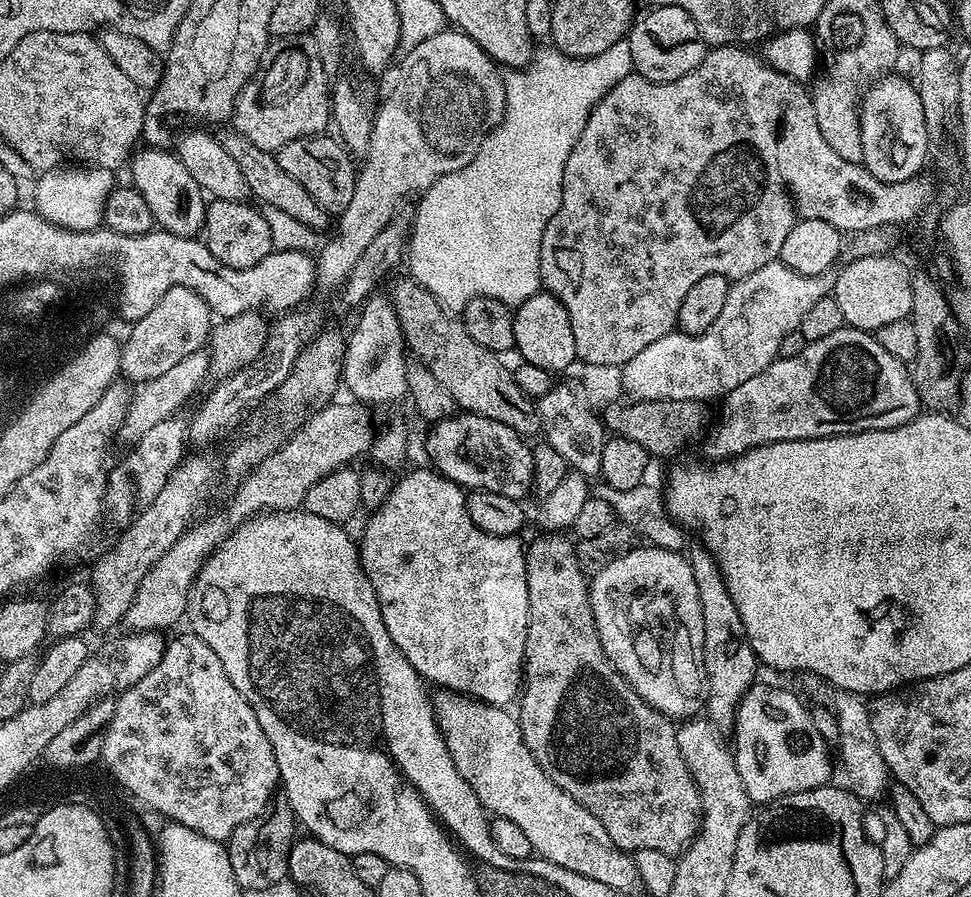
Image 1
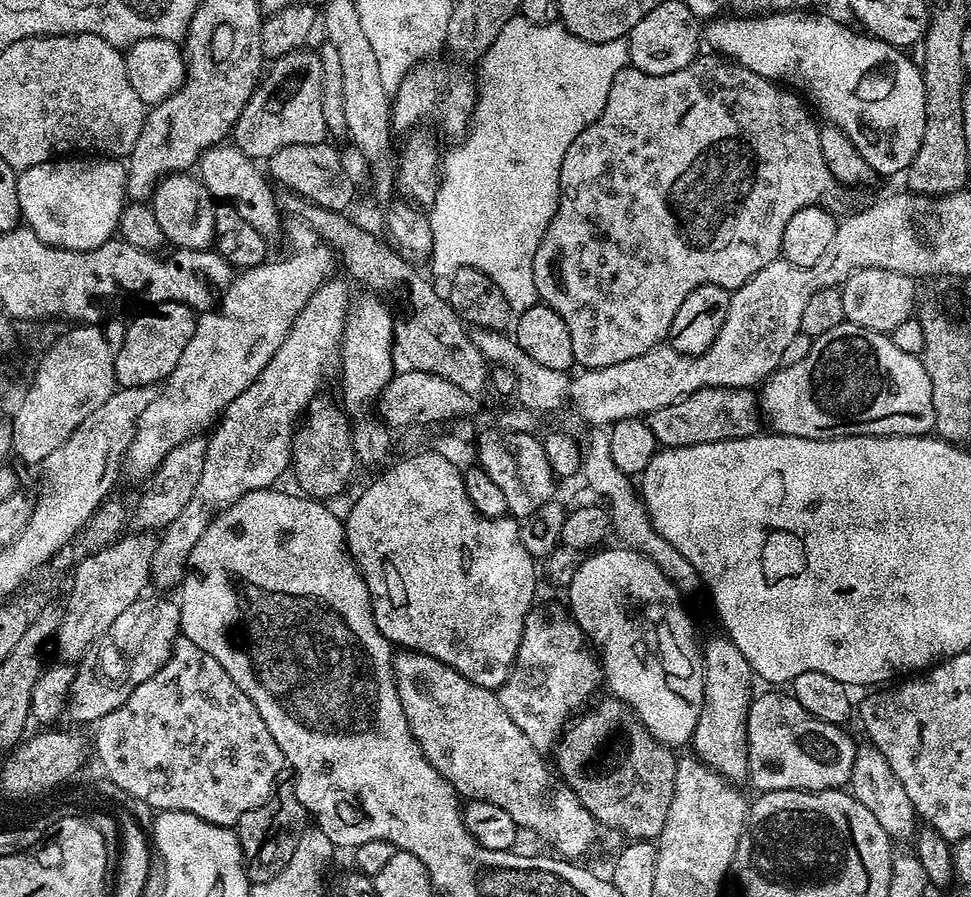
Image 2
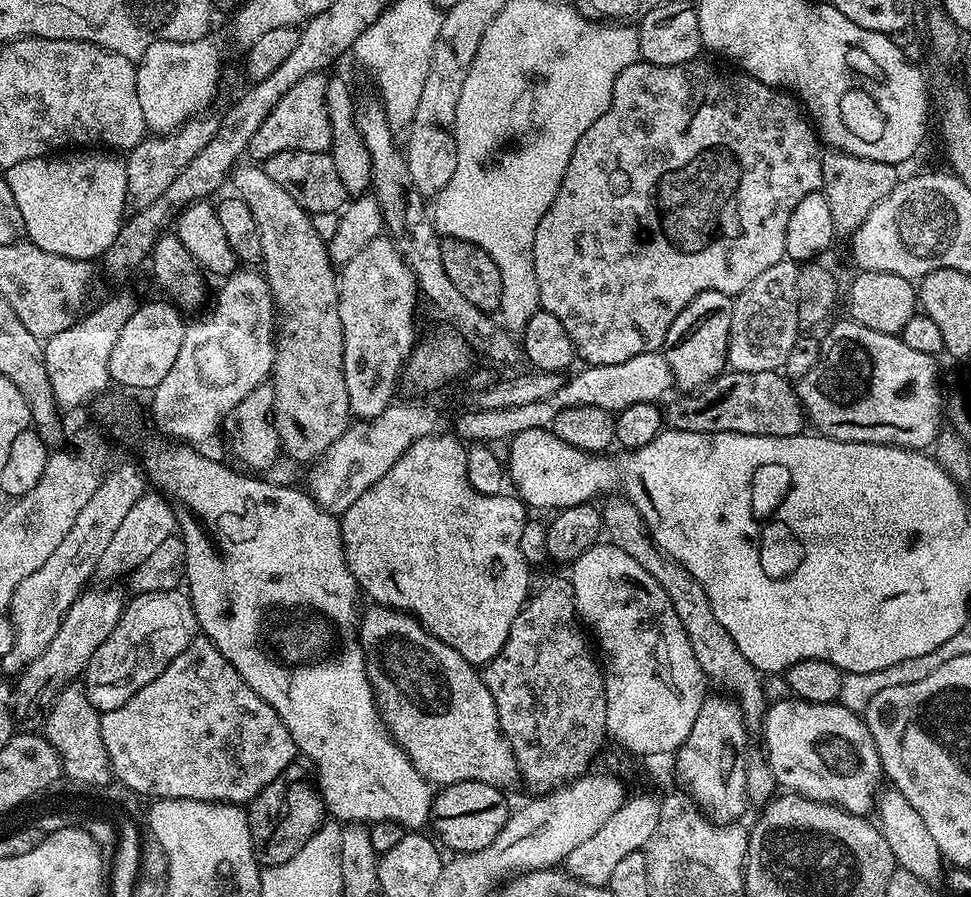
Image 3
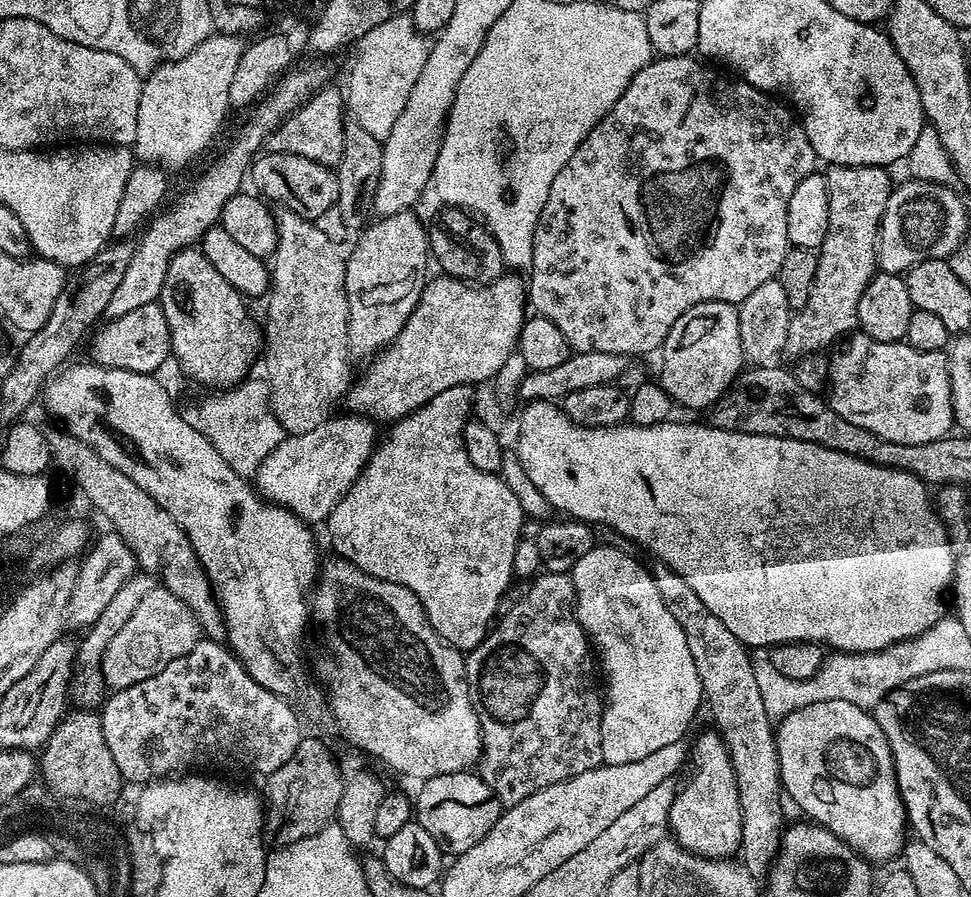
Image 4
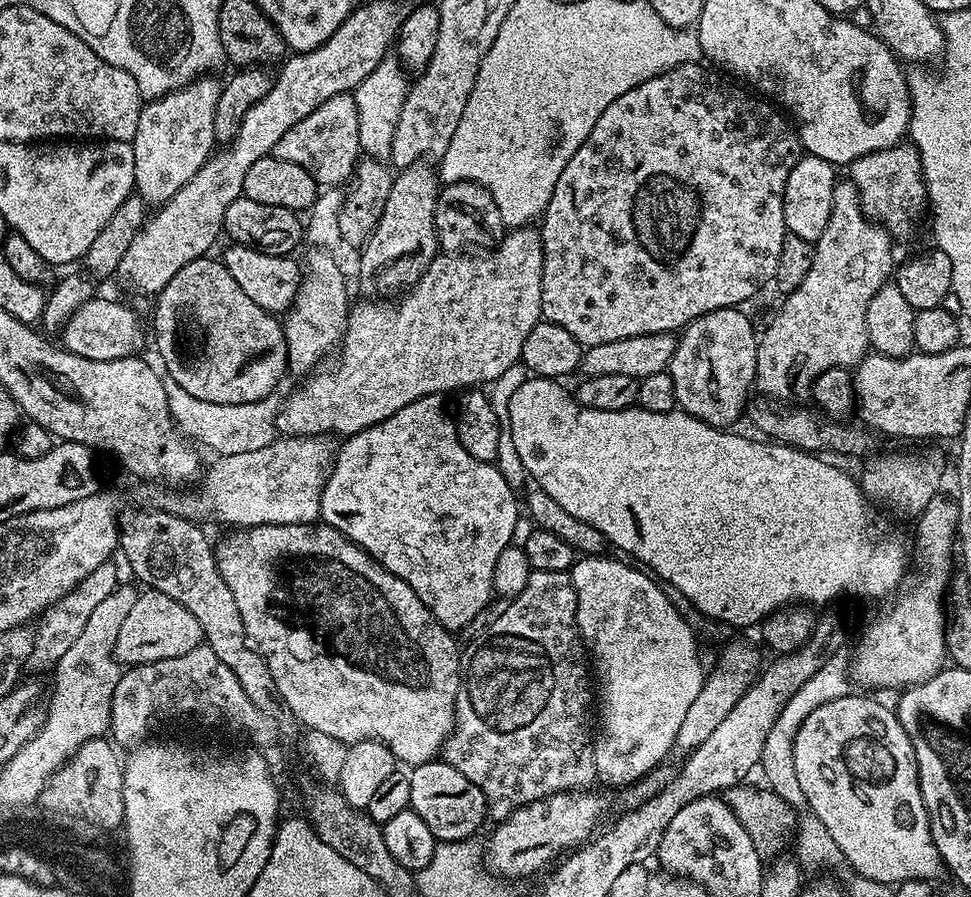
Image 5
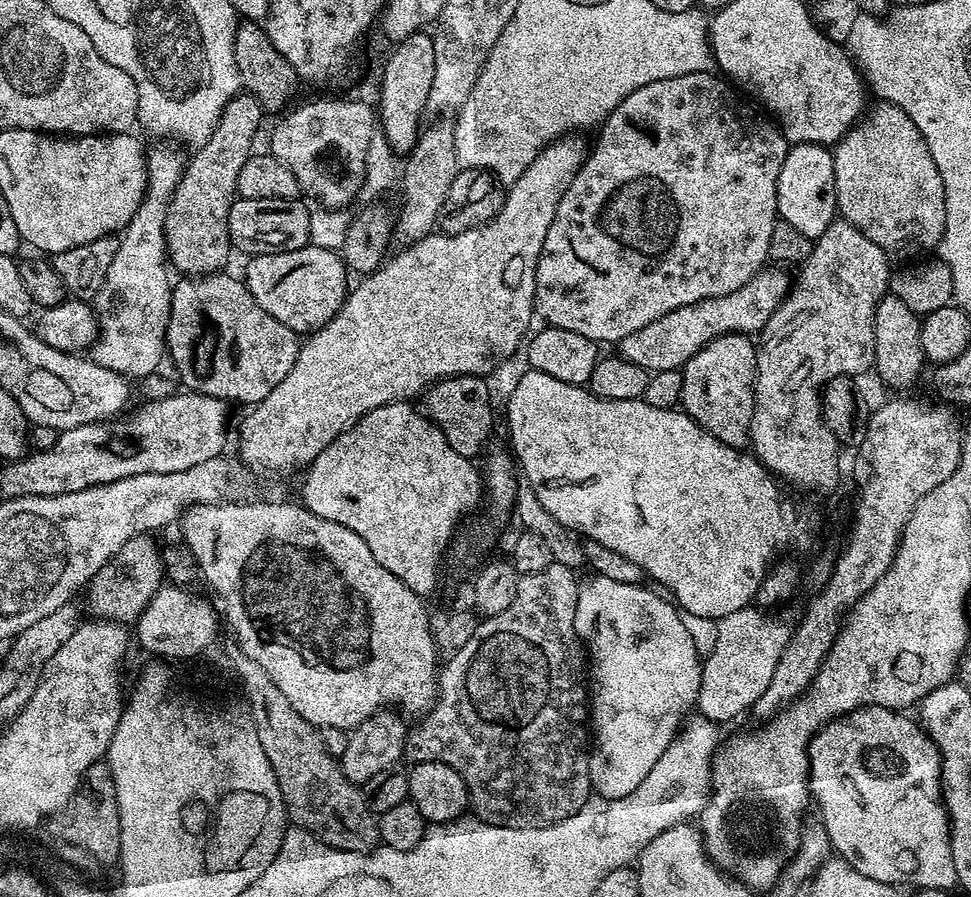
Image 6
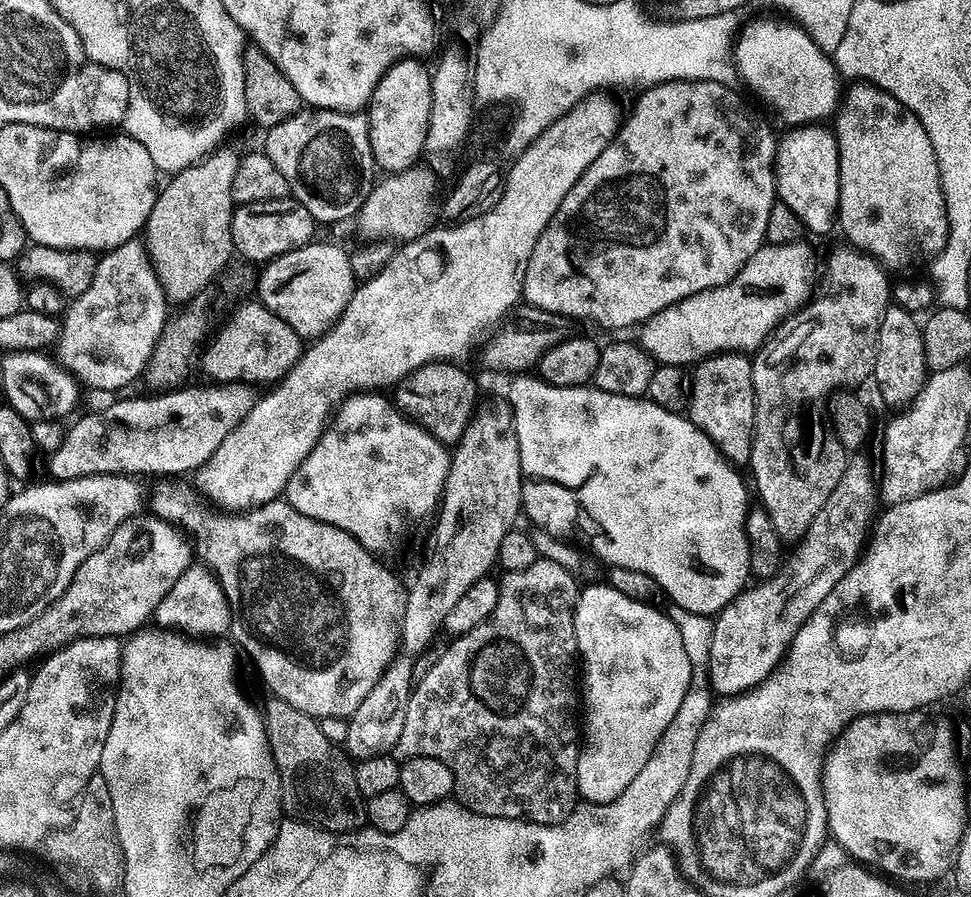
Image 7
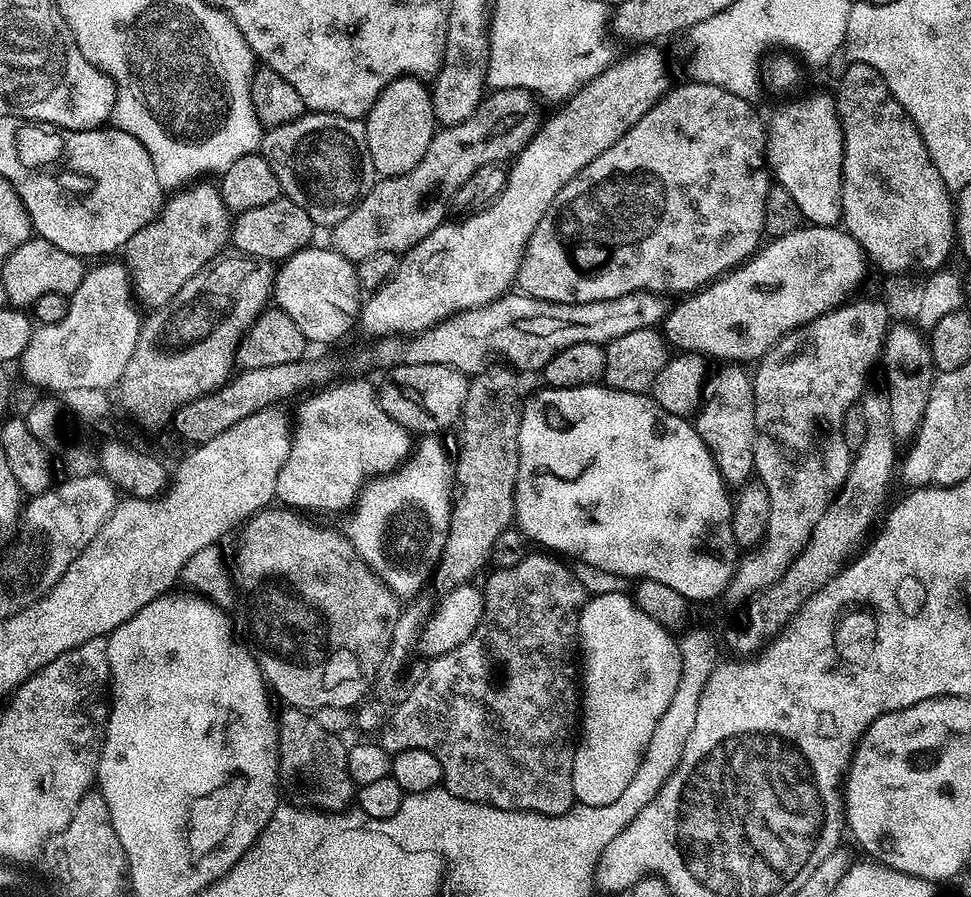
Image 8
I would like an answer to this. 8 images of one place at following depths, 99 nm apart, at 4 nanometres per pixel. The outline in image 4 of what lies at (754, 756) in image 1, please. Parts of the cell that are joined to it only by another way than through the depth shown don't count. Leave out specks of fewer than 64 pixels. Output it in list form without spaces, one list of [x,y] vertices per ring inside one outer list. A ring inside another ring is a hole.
[[[826,701],[816,702],[814,705],[804,706],[800,710],[787,714],[784,720],[779,721],[775,727],[776,744],[778,752],[778,762],[780,763],[780,776],[783,782],[783,789],[800,804],[805,817],[809,821],[822,825],[826,830],[830,830],[838,838],[842,838],[851,846],[854,851],[860,853],[865,860],[877,862],[876,860],[892,860],[901,855],[906,847],[906,817],[904,814],[904,802],[900,797],[898,782],[896,781],[896,767],[892,751],[888,745],[888,738],[882,726],[876,721],[875,715],[871,711],[854,706],[853,702],[846,701]]]

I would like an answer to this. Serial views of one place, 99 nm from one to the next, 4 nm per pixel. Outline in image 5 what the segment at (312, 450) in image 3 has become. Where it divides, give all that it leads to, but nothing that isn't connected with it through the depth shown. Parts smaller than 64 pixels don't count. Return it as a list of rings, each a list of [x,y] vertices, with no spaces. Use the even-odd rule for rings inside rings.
[[[328,250],[309,252],[309,256],[302,260],[300,290],[282,320],[288,351],[288,372],[300,378],[307,377],[319,365],[316,363],[343,340],[350,311],[348,284],[344,281],[343,270],[332,257],[333,253]]]

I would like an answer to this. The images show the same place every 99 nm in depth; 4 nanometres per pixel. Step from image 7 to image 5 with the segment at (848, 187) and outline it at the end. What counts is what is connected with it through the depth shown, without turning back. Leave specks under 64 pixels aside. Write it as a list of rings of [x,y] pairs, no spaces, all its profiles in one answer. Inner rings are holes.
[[[901,142],[893,148],[866,154],[850,165],[850,172],[851,182],[860,195],[862,210],[869,220],[884,225],[893,237],[906,235],[912,223],[929,207],[922,162],[911,142]]]

